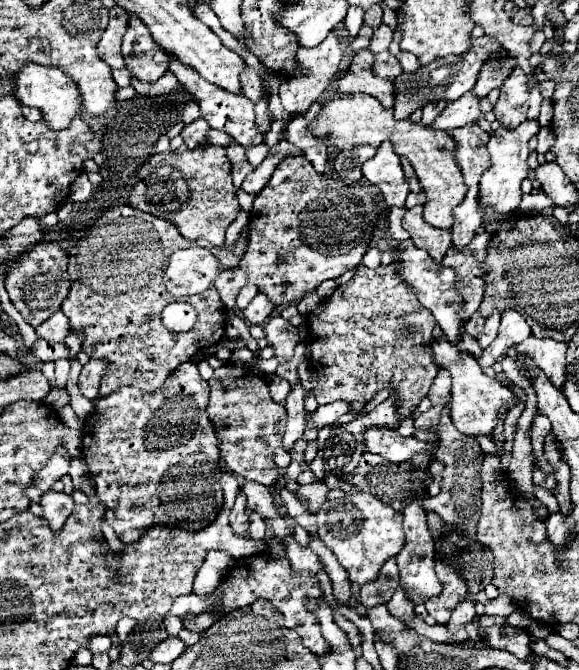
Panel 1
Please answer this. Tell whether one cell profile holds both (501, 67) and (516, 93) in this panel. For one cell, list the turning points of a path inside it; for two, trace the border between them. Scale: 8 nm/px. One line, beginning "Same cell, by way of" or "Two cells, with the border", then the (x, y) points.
Two cells, with the border (500, 89), (502, 88), (503, 82), (507, 79), (507, 76), (510, 76), (511, 72), (514, 71), (514, 69), (517, 67)

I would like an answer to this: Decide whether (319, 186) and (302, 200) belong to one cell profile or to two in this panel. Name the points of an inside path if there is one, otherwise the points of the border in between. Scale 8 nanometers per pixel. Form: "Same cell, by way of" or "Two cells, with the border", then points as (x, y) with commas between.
Same cell, by way of (311, 184)

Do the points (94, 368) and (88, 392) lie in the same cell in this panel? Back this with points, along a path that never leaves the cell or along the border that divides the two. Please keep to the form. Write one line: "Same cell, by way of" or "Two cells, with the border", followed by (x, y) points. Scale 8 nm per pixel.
Same cell, by way of (92, 380)

